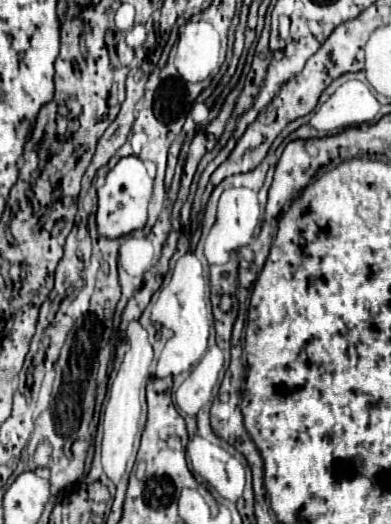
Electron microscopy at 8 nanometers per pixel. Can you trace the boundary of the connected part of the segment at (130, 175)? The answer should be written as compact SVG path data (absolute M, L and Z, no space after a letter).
M134 155L120 159L116 167L108 171L106 183L98 189L98 213L96 213L98 233L108 239L118 239L134 229L142 229L146 225L146 209L150 195L152 195L152 177L148 177L144 163Z

